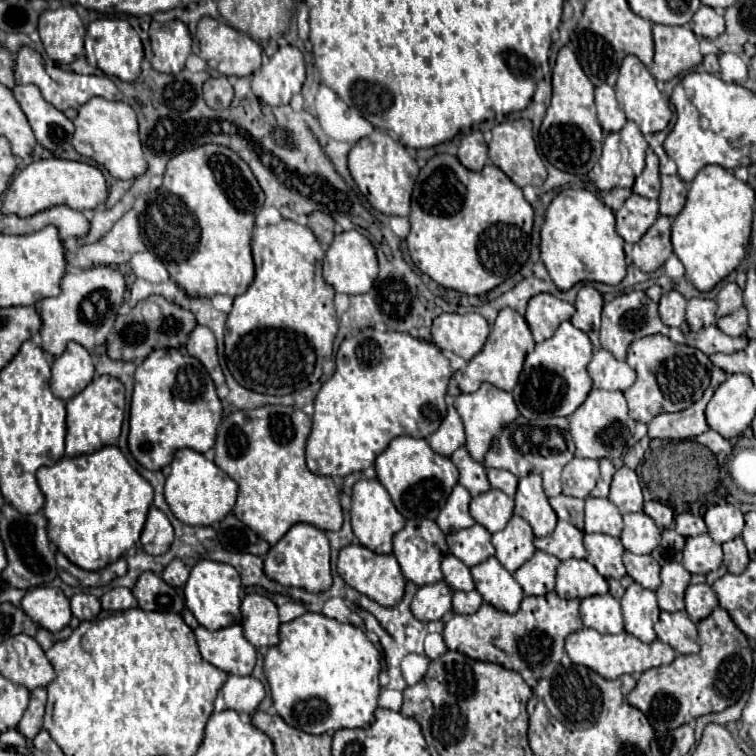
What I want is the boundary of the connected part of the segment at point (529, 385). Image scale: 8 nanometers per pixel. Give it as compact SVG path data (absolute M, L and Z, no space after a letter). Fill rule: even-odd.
M563 322L549 340L537 344L535 350L525 358L523 372L513 390L519 414L529 420L573 414L585 402L585 396L593 386L587 374L591 350L593 346L587 334L575 328L571 322Z

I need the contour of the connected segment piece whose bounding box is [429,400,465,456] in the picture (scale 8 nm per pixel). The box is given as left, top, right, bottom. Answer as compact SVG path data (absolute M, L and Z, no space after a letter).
M449 400L449 412L445 416L445 420L441 422L439 430L431 434L429 438L431 448L441 454L441 456L451 456L459 446L465 444L465 430L463 430L463 422L457 414L457 410L453 408L451 400Z

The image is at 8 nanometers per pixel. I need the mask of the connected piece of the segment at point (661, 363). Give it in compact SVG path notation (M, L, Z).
M663 334L635 340L627 352L627 364L637 372L637 380L625 390L629 416L649 424L661 412L681 412L695 404L709 386L709 358L697 348L671 342Z

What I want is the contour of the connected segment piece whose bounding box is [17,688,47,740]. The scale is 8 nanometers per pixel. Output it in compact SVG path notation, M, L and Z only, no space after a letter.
M35 688L31 690L31 700L29 706L17 726L17 730L27 738L33 740L37 736L37 732L41 730L41 720L43 720L43 712L45 712L45 702L47 702L47 690L45 688Z

